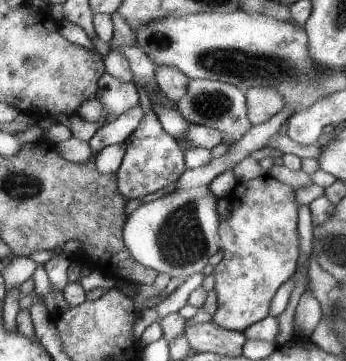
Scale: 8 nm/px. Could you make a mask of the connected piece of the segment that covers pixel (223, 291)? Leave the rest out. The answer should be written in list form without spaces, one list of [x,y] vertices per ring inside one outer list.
[[[268,175],[246,182],[238,181],[228,200],[232,209],[220,226],[224,257],[213,271],[219,310],[211,321],[216,323],[216,327],[244,332],[268,315],[274,293],[298,267],[298,201],[294,199],[291,185]]]

